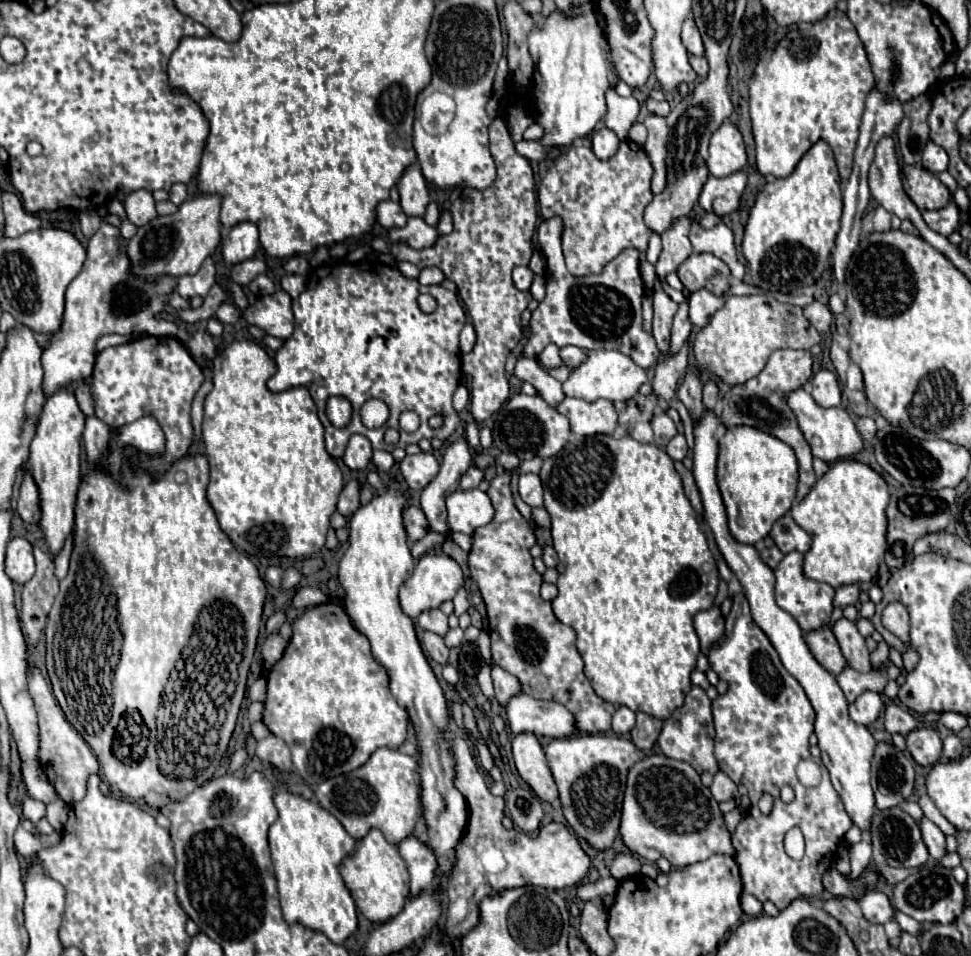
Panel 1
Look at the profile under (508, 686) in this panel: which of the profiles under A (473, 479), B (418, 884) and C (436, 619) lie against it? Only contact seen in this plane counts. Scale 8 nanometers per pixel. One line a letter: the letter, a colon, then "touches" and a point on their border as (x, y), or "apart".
A: apart
B: apart
C: apart

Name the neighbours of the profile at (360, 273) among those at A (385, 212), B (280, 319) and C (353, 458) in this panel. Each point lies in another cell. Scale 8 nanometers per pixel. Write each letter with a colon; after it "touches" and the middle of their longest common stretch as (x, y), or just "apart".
A: apart
B: touches (293, 320)
C: touches (360, 435)

